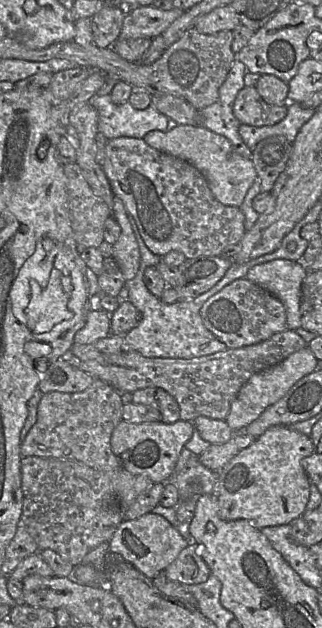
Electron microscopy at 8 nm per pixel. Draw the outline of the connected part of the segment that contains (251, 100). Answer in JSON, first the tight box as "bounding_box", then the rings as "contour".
{"bounding_box":[233,86,287,127],"contour":[[[245,86],[233,103],[233,114],[241,124],[255,127],[274,125],[287,114],[287,104],[269,104],[261,97],[256,87]]]}

